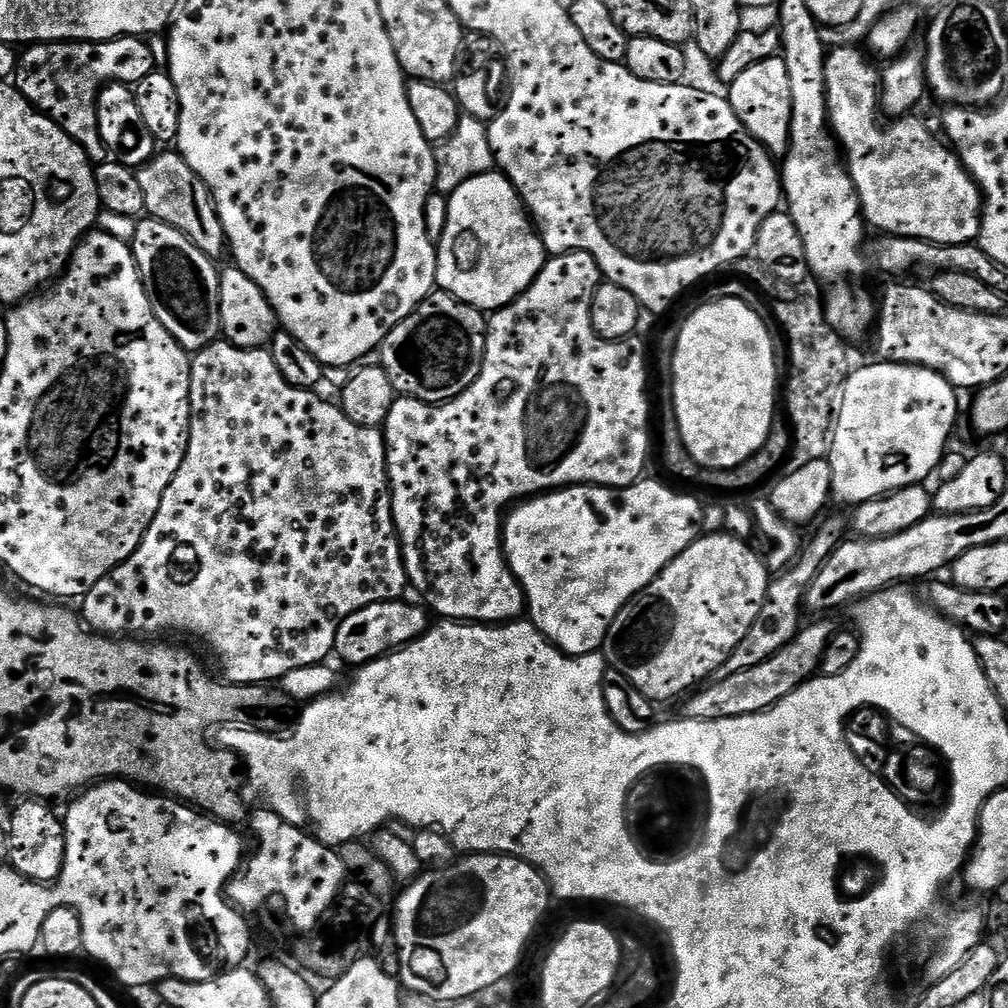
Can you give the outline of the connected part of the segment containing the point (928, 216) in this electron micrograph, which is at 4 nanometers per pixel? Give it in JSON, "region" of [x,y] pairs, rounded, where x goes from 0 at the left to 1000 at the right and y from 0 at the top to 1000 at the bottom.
{"region":[[[842,46],[839,48],[826,48],[820,53],[817,68],[819,69],[819,101],[821,102],[821,121],[825,128],[826,135],[829,136],[834,148],[835,154],[841,165],[841,172],[849,186],[849,191],[853,197],[854,211],[862,223],[865,222],[870,226],[873,232],[880,232],[883,234],[897,234],[899,237],[913,237],[918,238],[919,241],[942,243],[942,242],[962,242],[971,235],[972,232],[972,215],[974,213],[974,191],[968,183],[968,178],[961,173],[956,167],[955,161],[947,150],[936,138],[929,139],[929,135],[912,119],[912,114],[902,113],[886,118],[884,121],[877,121],[873,127],[873,123],[869,120],[869,111],[871,115],[871,108],[873,107],[873,80],[875,78],[874,72],[869,71],[869,67],[864,63],[866,61],[853,53],[854,49],[849,46]]]}

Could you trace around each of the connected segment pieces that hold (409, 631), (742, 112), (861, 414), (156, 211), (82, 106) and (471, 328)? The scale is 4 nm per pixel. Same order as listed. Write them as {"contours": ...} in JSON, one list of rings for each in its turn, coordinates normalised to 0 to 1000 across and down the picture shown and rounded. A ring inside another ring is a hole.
{"contours":[[[[398,593],[375,597],[347,609],[347,613],[343,613],[339,621],[335,621],[332,650],[334,652],[337,650],[343,658],[349,659],[348,661],[366,659],[376,651],[400,643],[408,635],[414,635],[421,630],[427,622],[426,608],[416,598],[404,599],[403,596],[404,594]]],[[[771,54],[760,58],[760,62],[748,62],[744,69],[736,69],[732,77],[720,91],[726,103],[728,113],[736,121],[736,125],[749,139],[762,148],[767,156],[777,156],[782,150],[784,137],[784,117],[786,116],[786,102],[784,101],[784,72],[780,69],[777,55]]],[[[868,360],[850,369],[849,366],[842,368],[841,376],[837,378],[833,404],[829,406],[825,441],[819,453],[825,467],[825,492],[842,502],[904,480],[917,480],[937,453],[944,424],[948,421],[948,412],[952,409],[952,401],[948,398],[949,386],[935,371],[910,361]]],[[[160,150],[137,168],[135,176],[141,184],[141,193],[145,195],[143,209],[150,217],[165,220],[173,224],[173,228],[185,232],[185,236],[188,236],[188,240],[192,240],[192,244],[196,244],[200,252],[211,256],[223,253],[222,225],[214,211],[214,201],[210,199],[208,188],[200,181],[200,177],[196,177],[196,173],[192,173],[192,169],[185,165],[178,151]]],[[[118,36],[115,40],[55,40],[53,44],[30,44],[19,53],[14,85],[44,115],[48,115],[73,141],[83,147],[92,161],[108,158],[105,145],[99,142],[95,120],[95,92],[112,81],[133,85],[156,66],[146,39]]],[[[431,288],[407,313],[395,319],[395,323],[391,323],[387,331],[383,331],[375,346],[375,361],[383,367],[391,387],[397,393],[406,393],[424,401],[441,401],[462,388],[474,375],[480,358],[483,334],[484,319],[481,311],[450,296],[445,290]]]]}

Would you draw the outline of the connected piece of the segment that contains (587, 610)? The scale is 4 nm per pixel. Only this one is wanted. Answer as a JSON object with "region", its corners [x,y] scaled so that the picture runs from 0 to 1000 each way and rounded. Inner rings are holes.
{"region":[[[636,474],[630,480],[620,484],[597,484],[589,480],[568,480],[513,499],[500,513],[500,553],[504,555],[506,565],[520,586],[522,607],[526,612],[526,618],[563,651],[580,651],[586,647],[595,647],[599,642],[599,634],[609,617],[609,613],[613,613],[613,609],[626,597],[627,593],[635,588],[665,557],[673,554],[673,550],[677,550],[677,546],[684,544],[695,531],[693,498],[679,488],[670,488],[669,485],[662,484],[661,481],[654,480],[651,476],[643,475]]]}

